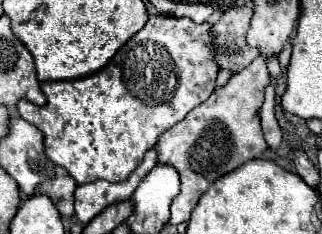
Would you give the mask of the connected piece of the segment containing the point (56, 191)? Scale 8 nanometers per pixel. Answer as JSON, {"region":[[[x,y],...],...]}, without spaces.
{"region":[[[64,168],[54,170],[54,178],[48,178],[40,184],[36,194],[46,194],[54,206],[60,210],[62,216],[72,216],[74,214],[74,190],[76,182]]]}

